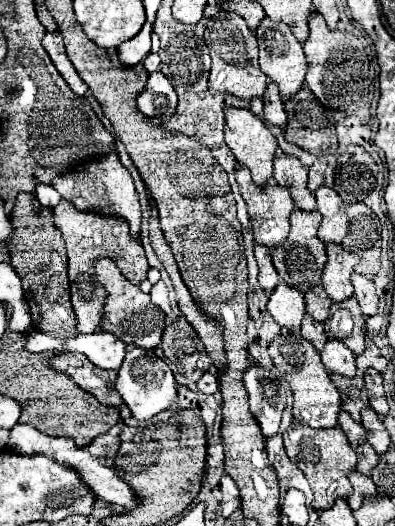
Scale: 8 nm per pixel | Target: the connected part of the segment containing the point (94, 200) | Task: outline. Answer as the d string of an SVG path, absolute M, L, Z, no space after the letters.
M105 152L99 160L91 160L83 172L69 172L63 176L55 176L51 184L65 200L73 202L83 212L97 212L97 214L115 214L123 216L131 226L131 236L137 238L141 230L141 206L133 186L131 174L119 162L115 152Z

